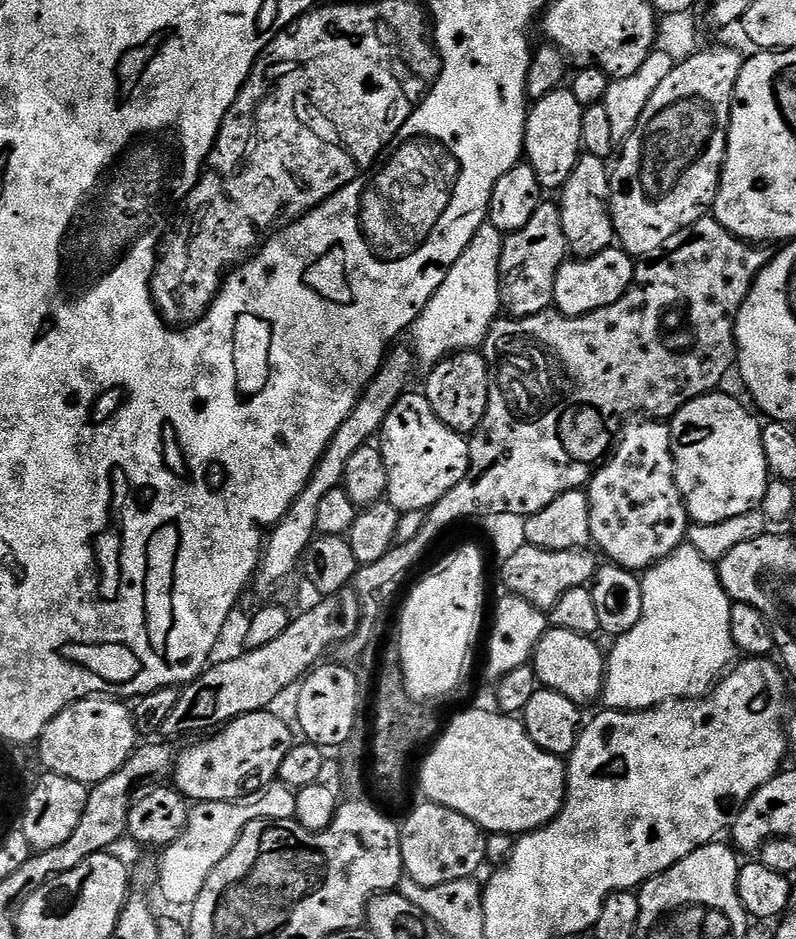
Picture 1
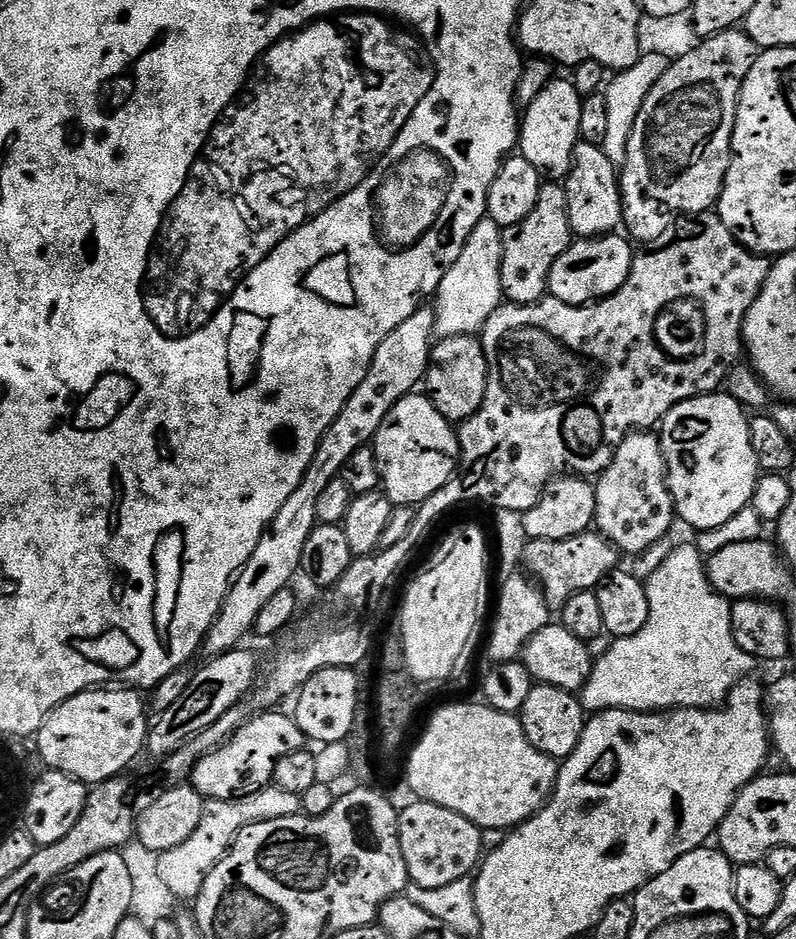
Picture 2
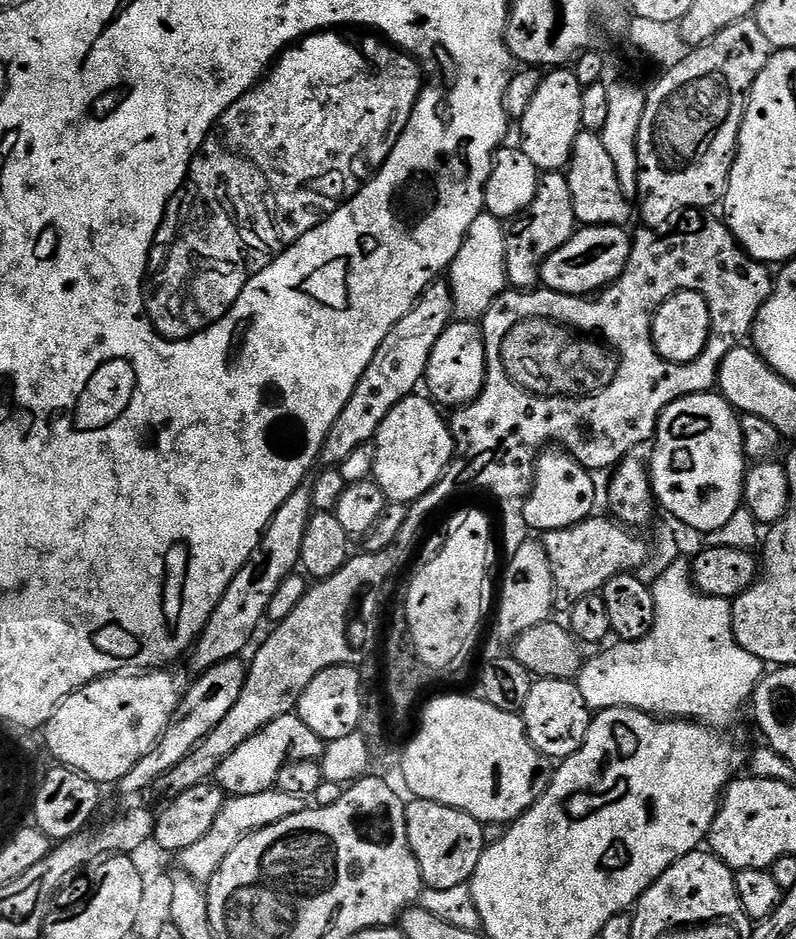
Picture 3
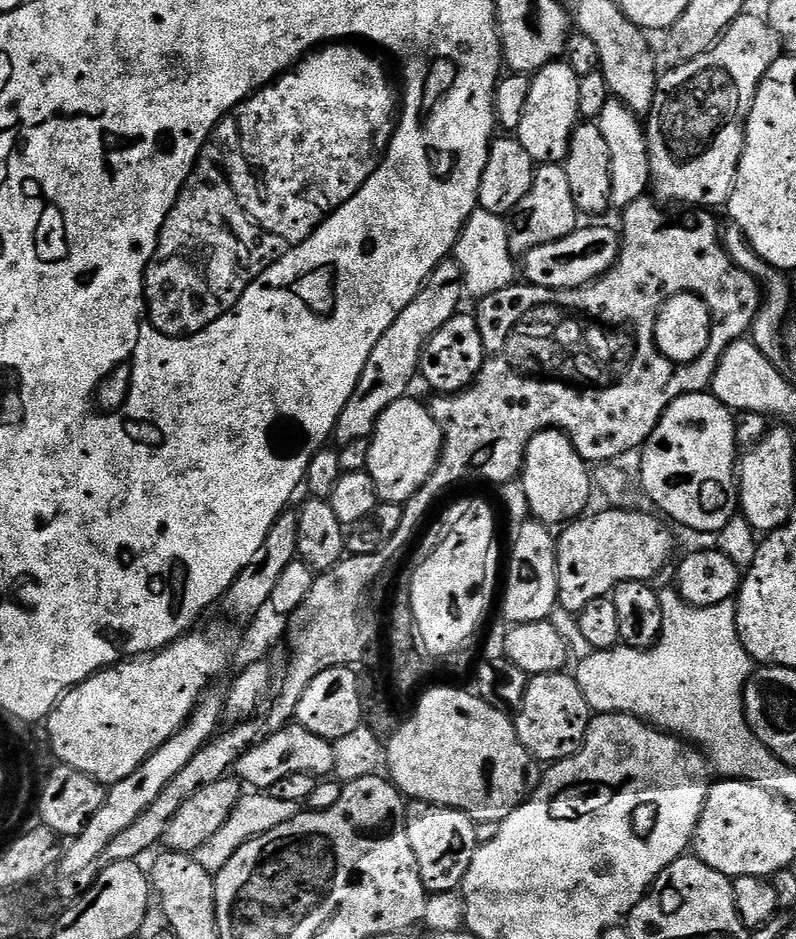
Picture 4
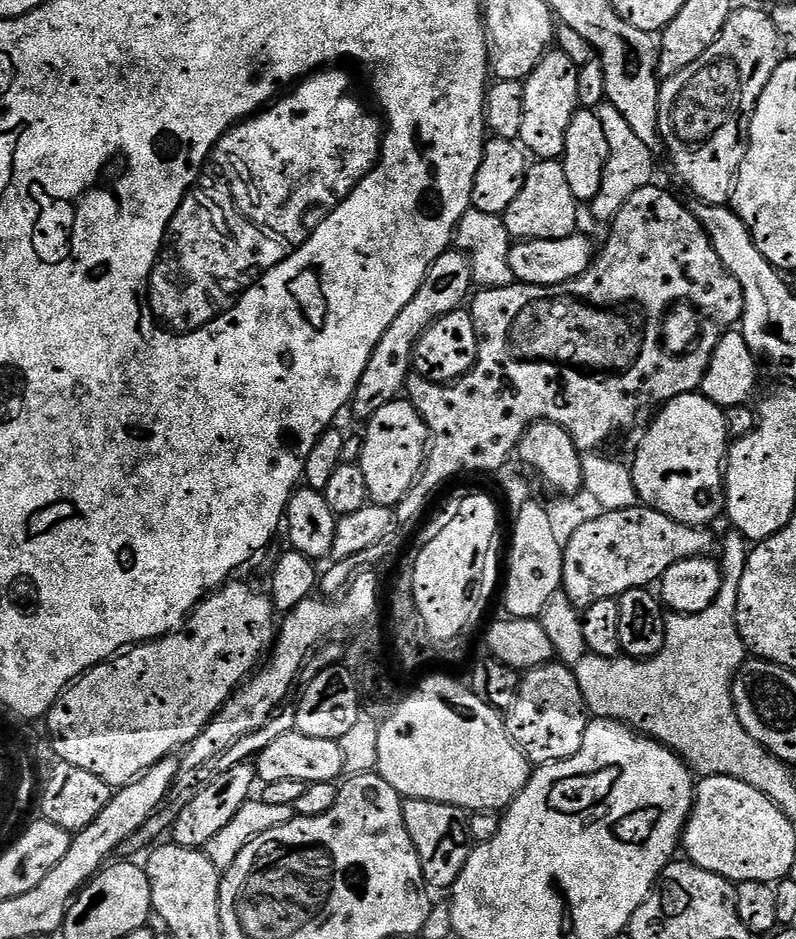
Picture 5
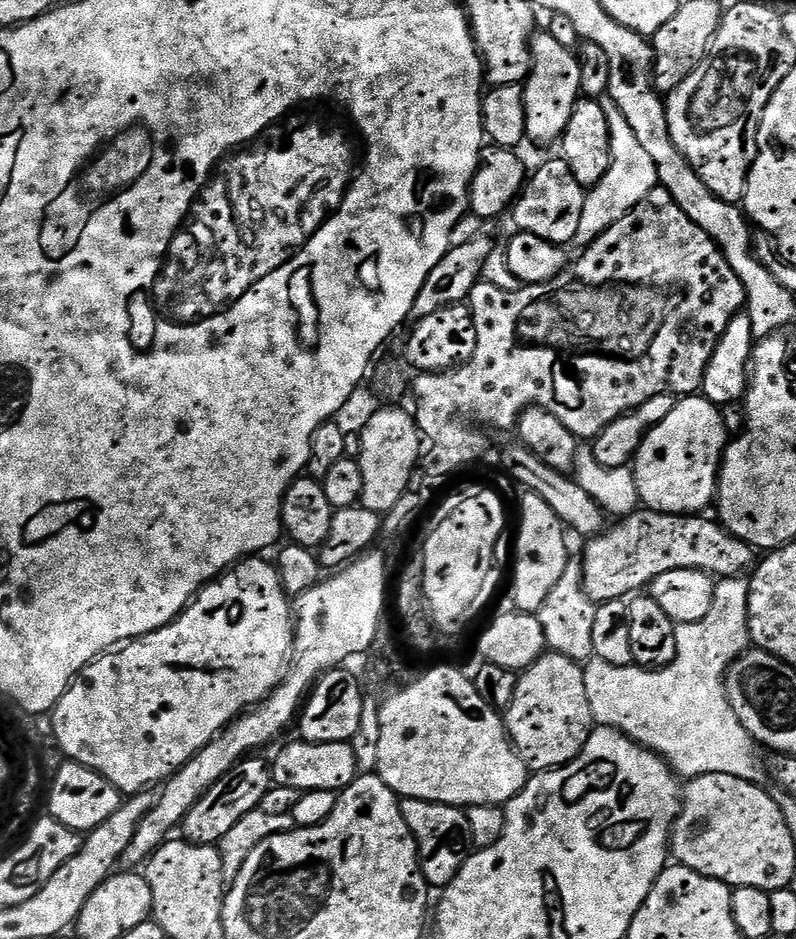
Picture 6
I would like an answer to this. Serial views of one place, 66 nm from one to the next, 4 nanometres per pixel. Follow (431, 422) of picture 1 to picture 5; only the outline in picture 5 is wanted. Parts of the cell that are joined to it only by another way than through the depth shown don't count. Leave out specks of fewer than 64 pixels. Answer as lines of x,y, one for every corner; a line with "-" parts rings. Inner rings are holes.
397,398
382,406
382,410
367,421
365,428
368,429
362,432
364,449
358,463
362,474
366,474
369,501
395,509
422,475
430,447
428,427
408,399

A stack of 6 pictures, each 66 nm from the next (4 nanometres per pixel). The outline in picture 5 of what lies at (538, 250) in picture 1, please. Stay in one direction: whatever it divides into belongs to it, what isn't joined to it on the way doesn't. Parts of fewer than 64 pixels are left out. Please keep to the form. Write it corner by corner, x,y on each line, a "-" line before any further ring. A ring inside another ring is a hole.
541,160
533,163
528,169
528,177
522,186
522,194
510,202
510,206
502,217
508,235
513,241
521,240
557,240
573,235
577,231
576,219
579,218
578,201
574,198
574,190
570,190
570,182
566,180
566,170
560,160

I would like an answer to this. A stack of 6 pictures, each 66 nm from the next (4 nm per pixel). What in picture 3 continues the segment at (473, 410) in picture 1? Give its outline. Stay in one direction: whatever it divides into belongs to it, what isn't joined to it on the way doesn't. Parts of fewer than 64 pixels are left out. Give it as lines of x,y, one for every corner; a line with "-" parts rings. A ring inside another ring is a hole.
457,319
446,330
442,330
442,338
434,342
434,350
430,350
430,362
426,362
422,384
425,389
428,387
427,395
441,409
465,408
482,394
487,365
483,327
470,320

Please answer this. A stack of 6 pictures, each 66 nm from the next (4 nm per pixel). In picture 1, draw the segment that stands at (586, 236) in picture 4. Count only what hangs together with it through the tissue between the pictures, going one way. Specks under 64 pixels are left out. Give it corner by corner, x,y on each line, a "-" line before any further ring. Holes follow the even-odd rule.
613,246
593,256
568,258
561,264
554,282
554,308
564,316
585,316
607,304
618,302
636,278
637,261
623,248

